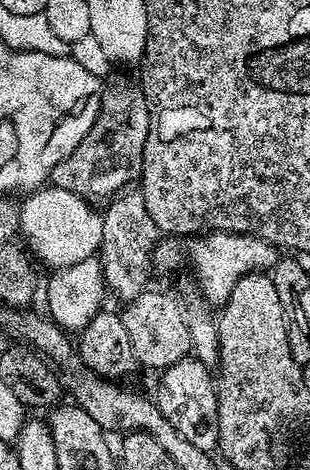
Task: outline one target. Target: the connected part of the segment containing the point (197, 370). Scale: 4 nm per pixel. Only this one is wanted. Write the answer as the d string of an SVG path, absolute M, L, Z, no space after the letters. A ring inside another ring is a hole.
M193 357L181 359L165 368L161 372L162 380L158 383L158 395L156 402L160 413L188 441L196 445L196 449L213 452L218 445L218 397L219 388L216 386L216 379L212 376L211 368L204 366L200 360Z

